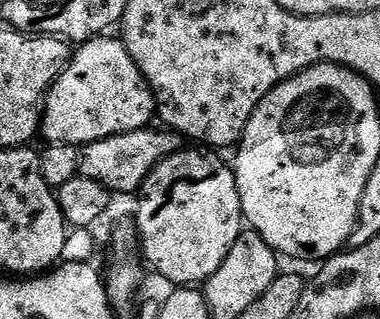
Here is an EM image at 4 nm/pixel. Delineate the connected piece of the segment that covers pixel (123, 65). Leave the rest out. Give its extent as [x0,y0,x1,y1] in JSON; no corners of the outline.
[42,37,156,147]

